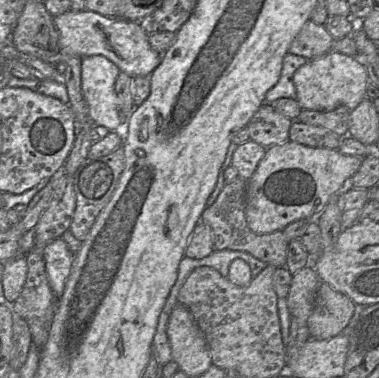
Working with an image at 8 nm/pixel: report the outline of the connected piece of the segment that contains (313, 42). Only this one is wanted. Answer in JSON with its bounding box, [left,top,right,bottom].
[289,18,334,60]

